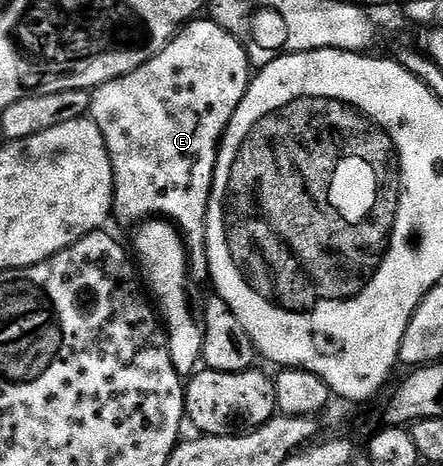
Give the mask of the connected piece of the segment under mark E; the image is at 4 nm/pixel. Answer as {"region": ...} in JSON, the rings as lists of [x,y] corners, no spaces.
{"region":[[[193,19],[181,28],[180,32],[168,42],[164,49],[157,49],[149,56],[142,67],[130,71],[130,75],[122,75],[113,81],[106,81],[103,85],[97,85],[91,90],[92,108],[90,116],[93,123],[102,131],[102,139],[106,143],[106,151],[110,155],[112,174],[114,175],[114,191],[112,192],[112,212],[115,220],[120,220],[124,225],[135,226],[137,223],[144,223],[152,218],[167,219],[174,223],[176,229],[186,238],[186,245],[189,250],[203,254],[206,249],[206,222],[208,220],[208,200],[212,194],[212,180],[216,170],[216,155],[220,152],[220,139],[224,136],[230,119],[242,103],[242,99],[248,90],[250,80],[250,62],[248,52],[242,47],[242,43],[234,35],[230,35],[217,21],[211,19]]]}

